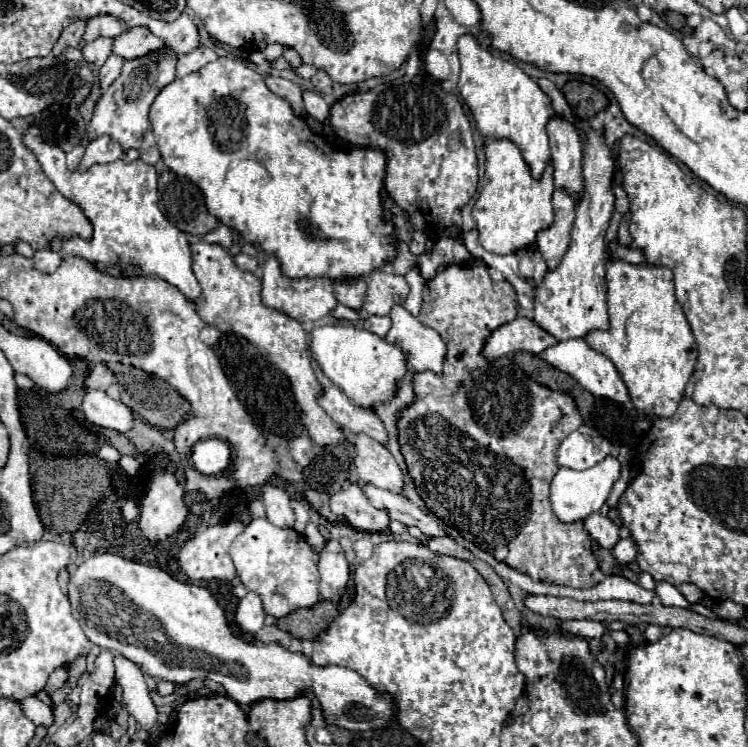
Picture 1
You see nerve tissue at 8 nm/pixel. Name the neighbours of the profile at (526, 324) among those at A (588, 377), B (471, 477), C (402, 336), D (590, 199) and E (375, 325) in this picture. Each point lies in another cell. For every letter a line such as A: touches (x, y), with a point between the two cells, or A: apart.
A: touches (548, 347)
B: touches (488, 336)
C: apart
D: touches (544, 329)
E: apart

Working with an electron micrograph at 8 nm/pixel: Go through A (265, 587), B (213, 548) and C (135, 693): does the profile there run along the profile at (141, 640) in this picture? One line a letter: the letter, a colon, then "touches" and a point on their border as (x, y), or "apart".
A: apart
B: touches (193, 581)
C: touches (130, 660)

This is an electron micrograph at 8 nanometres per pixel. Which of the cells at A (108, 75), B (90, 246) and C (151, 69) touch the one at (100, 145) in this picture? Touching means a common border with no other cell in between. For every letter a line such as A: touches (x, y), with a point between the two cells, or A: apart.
A: apart
B: touches (97, 164)
C: touches (112, 140)

